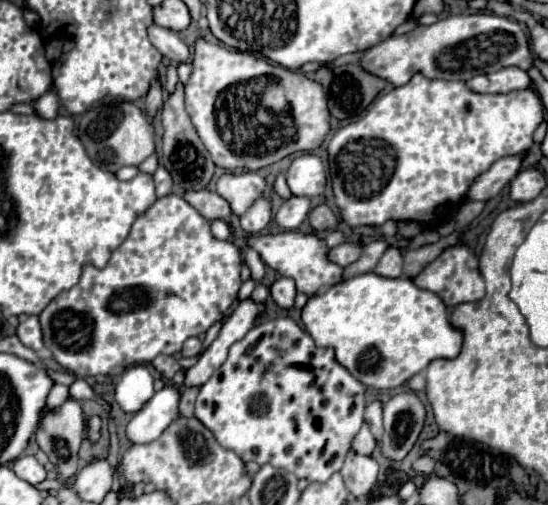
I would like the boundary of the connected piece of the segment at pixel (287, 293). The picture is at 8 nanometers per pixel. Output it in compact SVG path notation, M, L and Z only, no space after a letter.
M279 277L279 279L269 287L269 291L271 291L273 301L275 301L279 307L283 307L283 309L293 307L295 295L297 295L293 279L289 279L289 277Z

